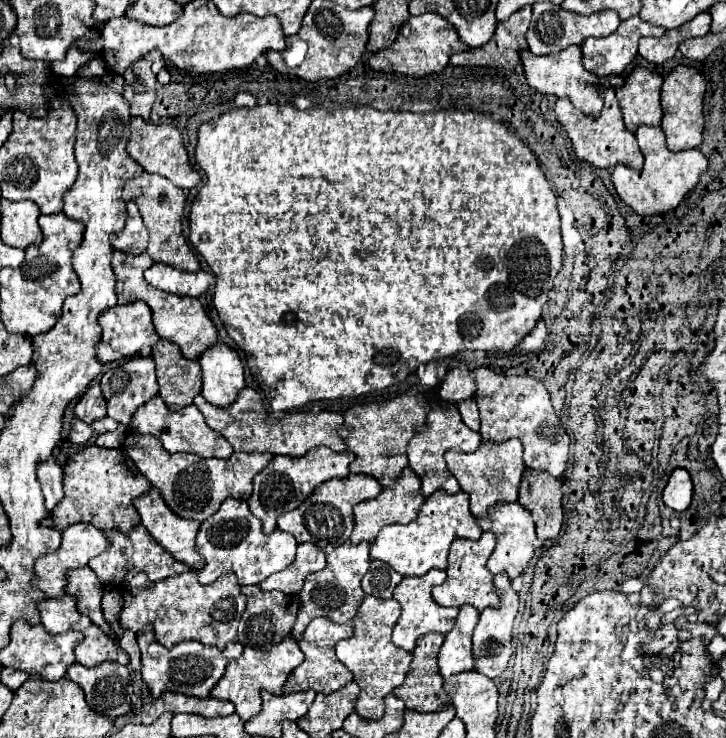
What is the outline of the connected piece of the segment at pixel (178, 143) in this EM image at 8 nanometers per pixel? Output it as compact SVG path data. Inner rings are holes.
M132 118L130 120L132 132L130 132L130 140L126 144L126 152L150 174L160 174L164 178L168 178L172 184L180 186L180 188L194 188L200 182L200 174L190 168L188 162L188 152L182 146L182 134L178 132L178 128L174 128L172 124L152 124L152 122L144 122L140 118Z

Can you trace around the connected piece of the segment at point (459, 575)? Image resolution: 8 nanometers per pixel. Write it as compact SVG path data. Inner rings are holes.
M482 532L480 540L456 538L452 542L450 554L448 554L448 570L446 570L448 578L444 584L440 584L432 590L434 600L440 606L456 606L456 608L460 608L462 604L472 604L480 612L488 606L496 608L500 604L500 600L492 586L492 572L486 568L486 560L490 558L492 550L494 550L494 534L492 532Z

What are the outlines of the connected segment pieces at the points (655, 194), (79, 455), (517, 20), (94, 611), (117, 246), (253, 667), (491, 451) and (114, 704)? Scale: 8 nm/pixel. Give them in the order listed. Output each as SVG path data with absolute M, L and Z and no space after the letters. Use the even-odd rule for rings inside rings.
M640 126L636 130L636 138L644 154L644 166L642 170L632 170L618 164L612 172L614 188L618 196L640 216L668 212L676 208L686 196L686 192L698 184L698 176L706 170L708 160L698 148L690 148L684 152L670 152L660 126Z
M90 444L68 456L68 462L64 464L64 498L52 512L48 512L48 524L60 532L76 522L90 522L100 530L120 528L126 532L140 524L132 500L148 488L150 482L136 472L136 466L128 460L128 454L124 454L122 448L100 448Z
M524 6L520 8L520 12L514 12L508 20L504 22L498 22L496 26L496 32L494 36L484 44L484 46L478 46L478 48L470 48L466 52L460 52L460 54L454 54L450 58L450 64L456 64L456 66L492 66L492 68L514 68L518 62L520 62L520 50L522 48L528 48L526 44L526 30L528 30L528 24L530 24L530 6Z
M82 568L82 572L68 572L68 588L64 588L68 596L76 600L78 612L86 614L96 626L100 626L108 636L116 638L110 624L104 618L102 612L102 594L104 584L96 580L96 574L90 568Z
M128 204L128 220L120 232L112 233L110 243L114 251L142 252L148 246L148 232L140 220L136 204Z
M290 636L284 638L280 644L272 646L270 650L262 652L262 650L256 650L256 648L250 648L246 646L244 648L244 654L238 658L238 660L232 660L228 666L226 666L226 672L224 676L218 680L218 684L212 688L210 696L212 698L220 698L220 700L228 700L236 706L236 714L242 718L242 720L248 720L252 714L258 714L260 712L260 692L262 690L268 690L272 694L280 694L282 692L282 686L288 678L288 674L304 662L304 654L300 652L300 646L296 640L292 640Z
M506 440L504 444L488 444L482 442L476 452L460 452L460 450L448 450L444 454L448 470L454 474L454 478L460 482L460 488L470 496L470 510L474 516L484 518L488 508L498 502L516 502L518 500L518 484L520 476L524 472L522 462L522 444L520 440ZM496 478L498 482L492 482Z
M106 660L96 668L86 668L80 662L74 662L68 668L68 678L80 684L88 706L98 714L114 720L130 710L132 680L126 666Z

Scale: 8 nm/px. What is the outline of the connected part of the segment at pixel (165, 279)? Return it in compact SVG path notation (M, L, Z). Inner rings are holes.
M156 262L152 268L144 272L144 278L164 290L178 296L200 296L208 290L208 286L214 282L214 276L210 272L184 272L178 268L172 268L164 262Z

